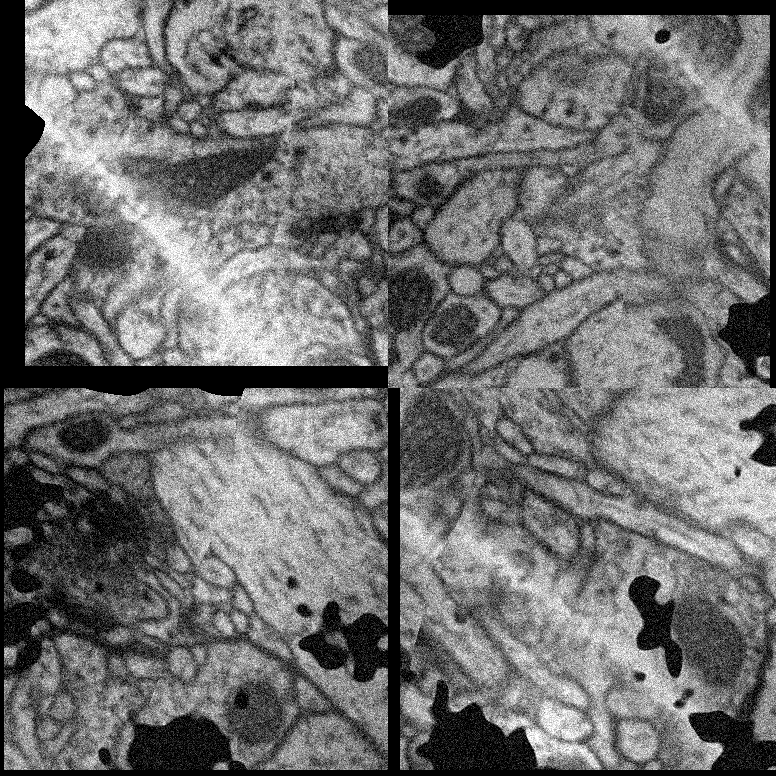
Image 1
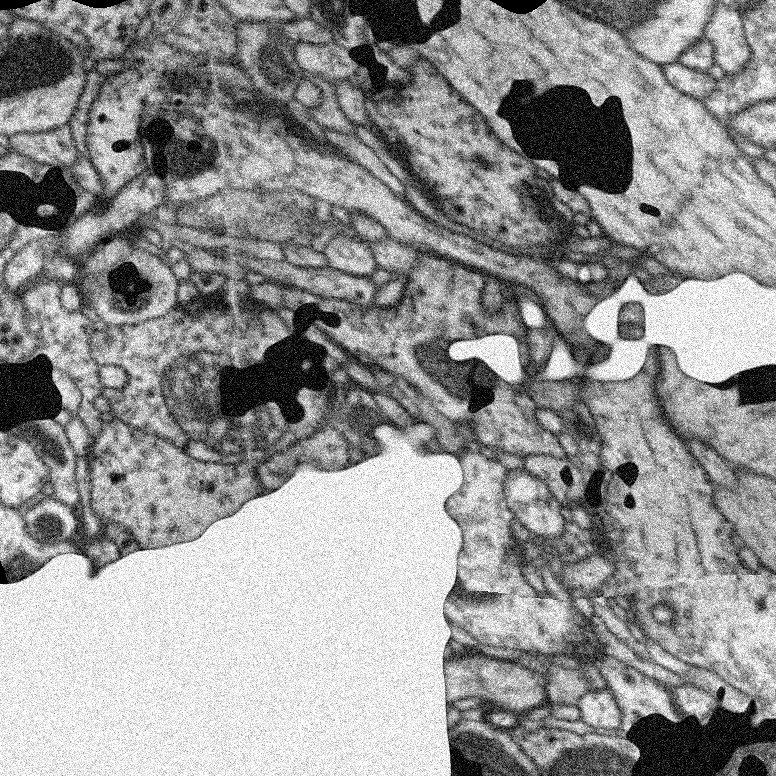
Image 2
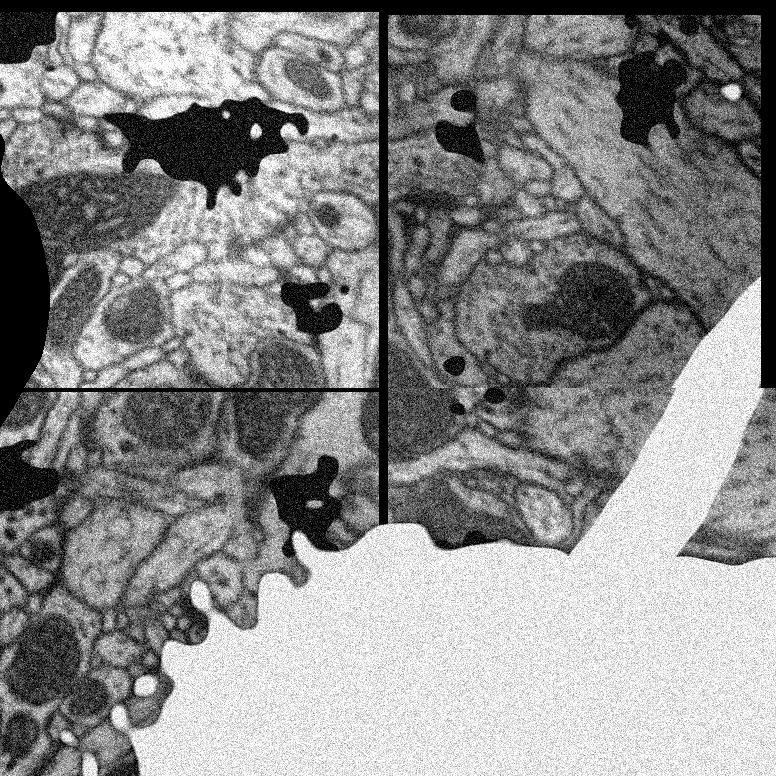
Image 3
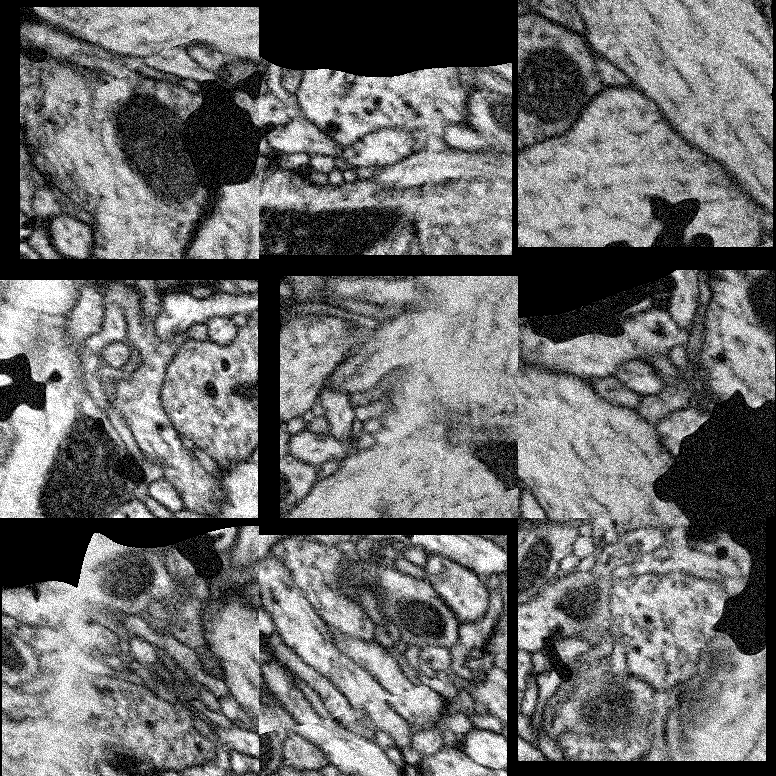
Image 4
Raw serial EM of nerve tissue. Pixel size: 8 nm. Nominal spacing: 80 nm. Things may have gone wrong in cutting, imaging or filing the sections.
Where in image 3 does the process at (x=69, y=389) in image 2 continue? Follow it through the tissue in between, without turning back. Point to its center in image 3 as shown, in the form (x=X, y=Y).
(x=137, y=316)

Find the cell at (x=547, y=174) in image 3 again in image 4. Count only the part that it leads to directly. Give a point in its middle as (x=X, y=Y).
(x=249, y=742)

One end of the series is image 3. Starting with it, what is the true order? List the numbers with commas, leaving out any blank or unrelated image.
3, 4, 1, 2

